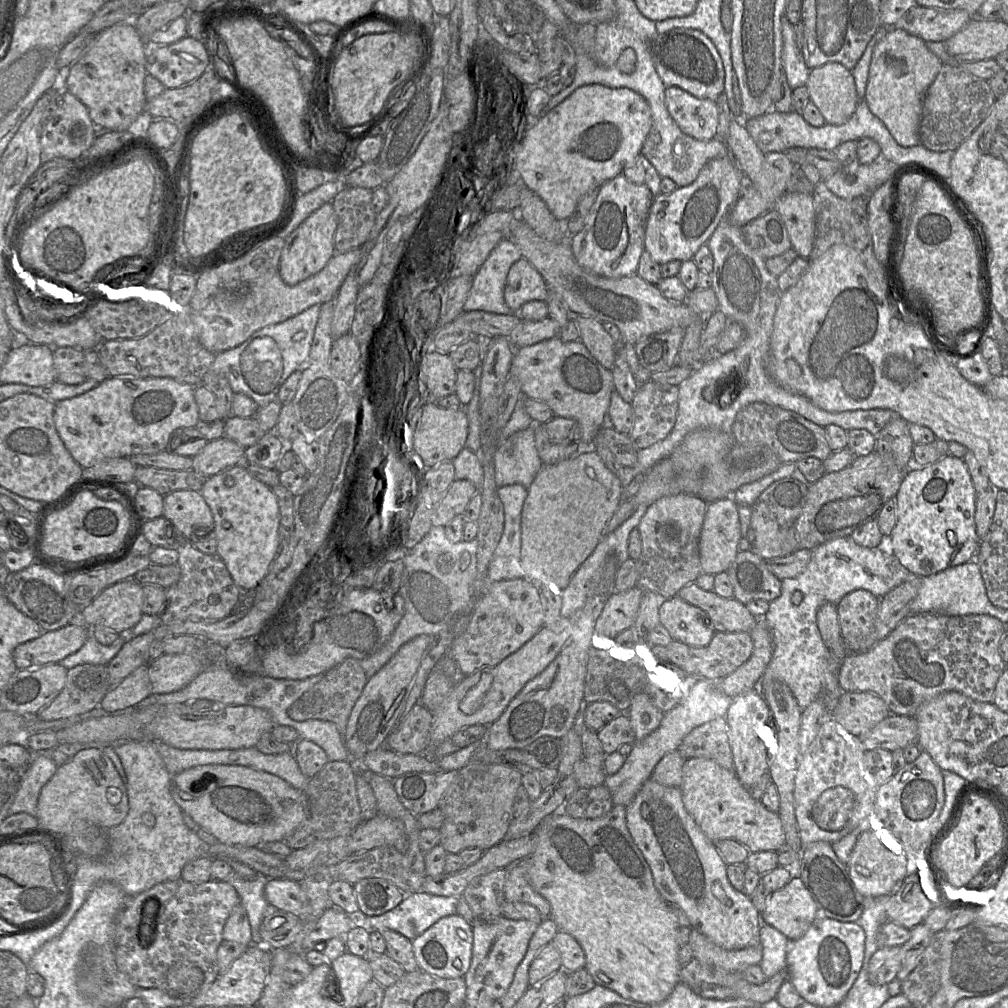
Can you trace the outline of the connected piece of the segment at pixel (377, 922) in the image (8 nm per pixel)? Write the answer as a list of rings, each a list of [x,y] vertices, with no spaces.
[[[422,892],[405,896],[404,900],[389,912],[372,917],[358,915],[355,918],[370,931],[389,929],[413,941],[443,917],[456,914],[457,905],[461,898],[461,896],[439,896]]]

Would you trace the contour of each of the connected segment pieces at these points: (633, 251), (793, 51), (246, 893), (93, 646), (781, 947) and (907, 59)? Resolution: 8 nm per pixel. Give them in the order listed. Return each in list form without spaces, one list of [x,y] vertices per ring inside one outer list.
[[[624,174],[599,187],[584,227],[570,237],[577,263],[589,272],[608,278],[636,274],[644,251],[645,226],[654,198],[646,186],[630,182]]]
[[[785,15],[781,17],[781,33],[783,38],[782,70],[791,90],[806,85],[810,69],[806,66],[796,41],[795,25]]]
[[[234,871],[225,880],[222,880],[231,884],[240,897],[241,905],[248,914],[253,944],[260,944],[259,928],[271,908],[264,896],[267,880],[266,876],[258,873],[252,879],[244,879]]]
[[[90,629],[89,636],[83,646],[59,663],[66,669],[71,669],[81,664],[107,665],[121,650],[126,639],[127,634],[120,634],[120,637],[111,645],[103,645],[96,640]]]
[[[762,923],[760,928],[762,959],[759,966],[767,978],[787,969],[786,956],[790,943],[780,931]]]
[[[892,28],[875,45],[864,99],[869,110],[885,124],[900,146],[912,147],[920,143],[919,127],[924,96],[942,65],[924,40],[903,29]]]

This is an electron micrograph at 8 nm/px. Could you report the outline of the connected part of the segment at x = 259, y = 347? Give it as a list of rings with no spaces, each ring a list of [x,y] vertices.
[[[314,305],[283,322],[254,332],[241,345],[216,353],[210,370],[223,374],[233,391],[252,398],[261,408],[277,399],[286,379],[307,363],[321,305]]]

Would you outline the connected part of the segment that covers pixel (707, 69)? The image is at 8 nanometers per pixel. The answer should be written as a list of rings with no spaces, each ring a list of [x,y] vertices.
[[[675,28],[649,40],[656,71],[666,87],[676,86],[697,98],[716,101],[724,92],[725,71],[722,59],[708,36],[697,29]]]

